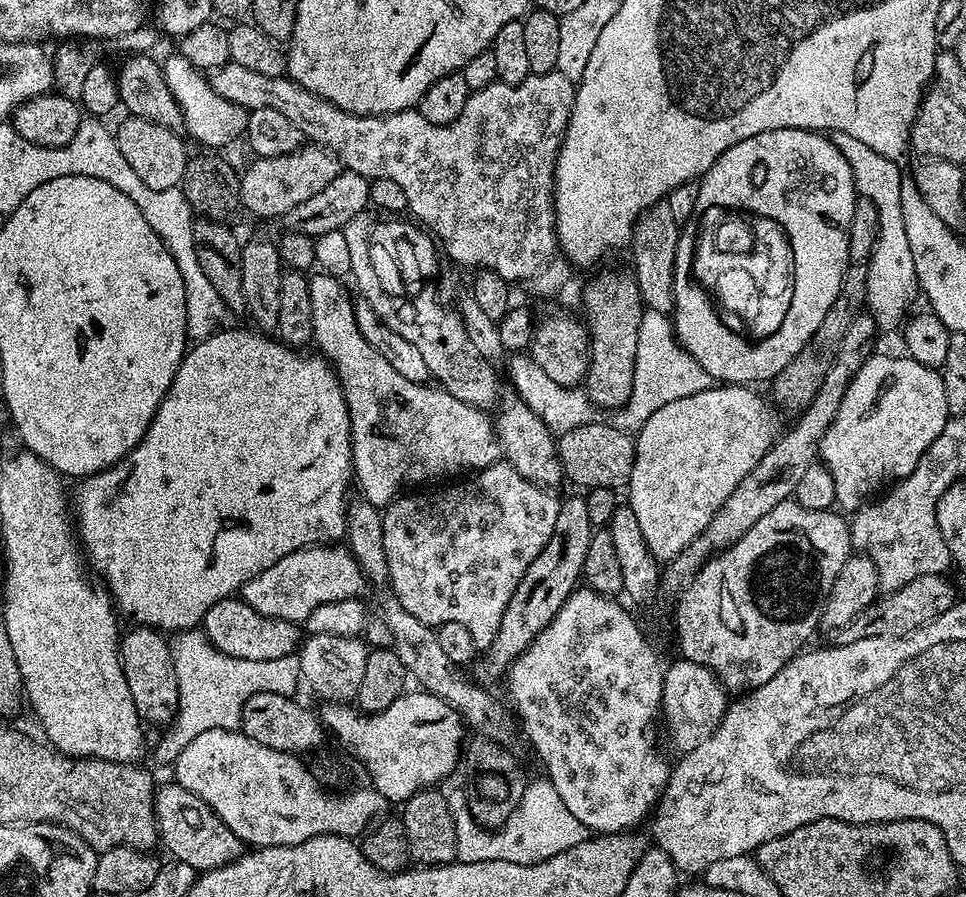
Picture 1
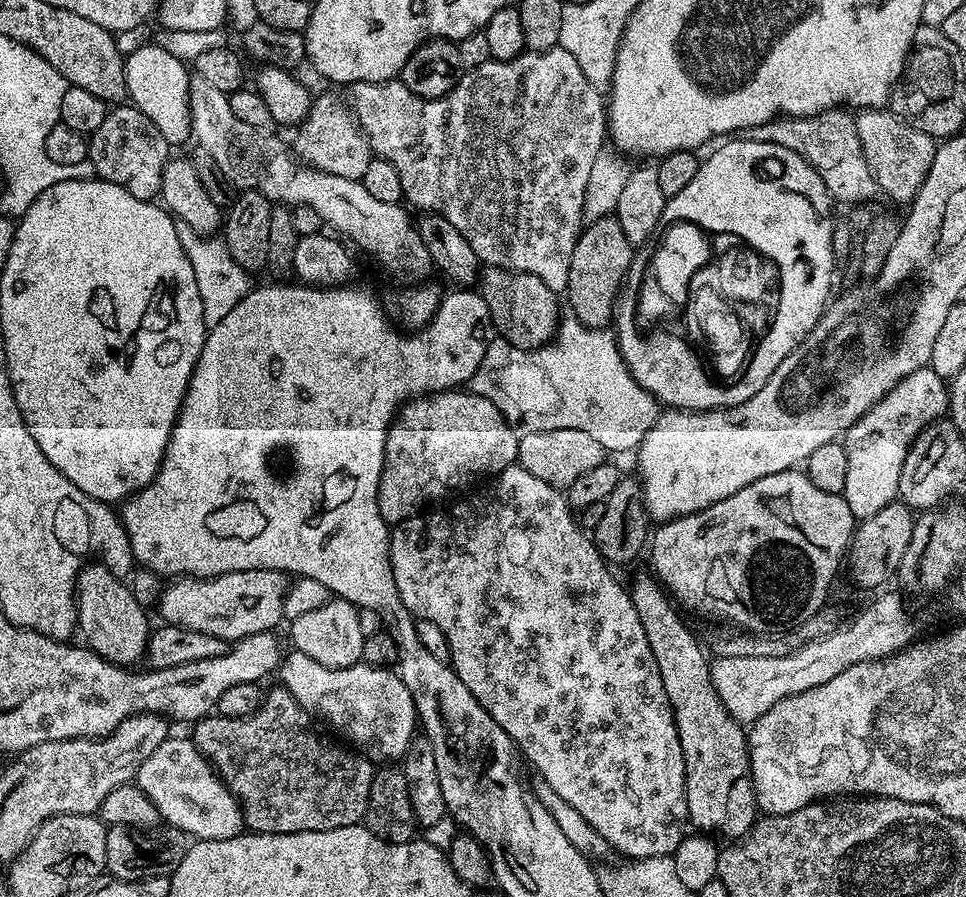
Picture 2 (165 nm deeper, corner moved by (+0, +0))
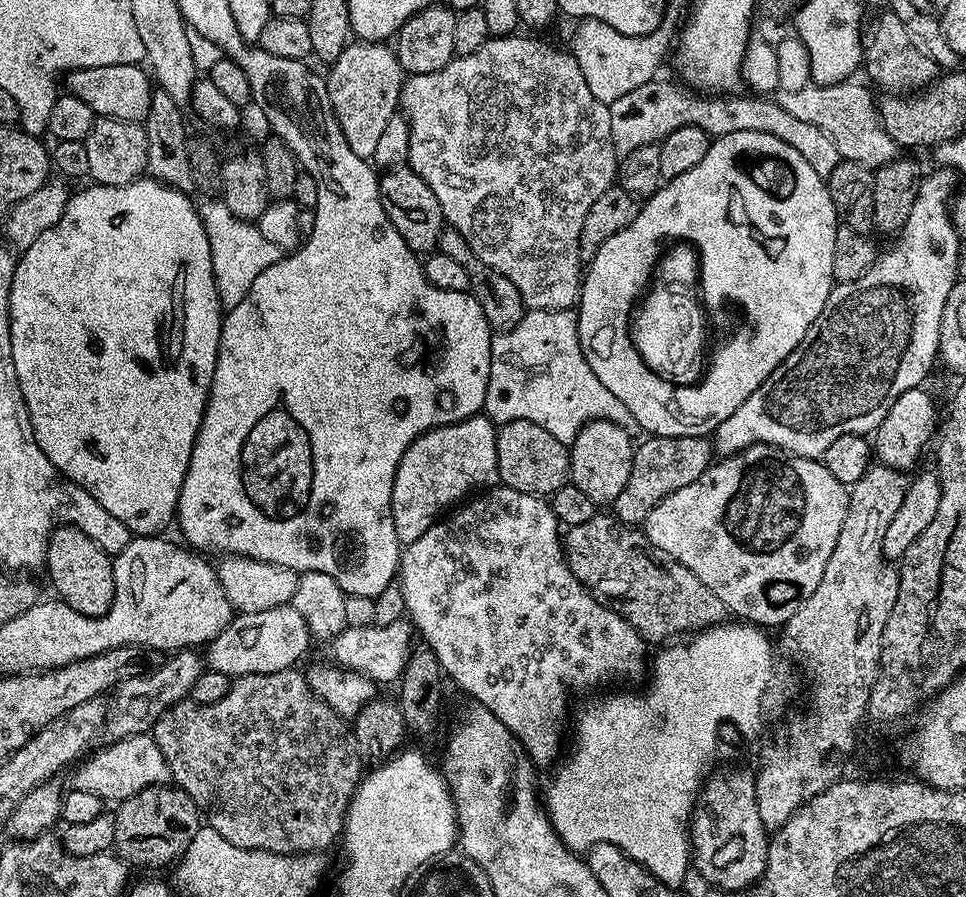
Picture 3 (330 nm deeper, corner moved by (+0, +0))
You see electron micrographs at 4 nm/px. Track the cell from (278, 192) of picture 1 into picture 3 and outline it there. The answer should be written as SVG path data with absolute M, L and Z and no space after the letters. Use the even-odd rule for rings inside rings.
M350 42L327 69L330 106L354 154L371 158L386 122L397 115L400 87L406 79L395 51L384 42Z

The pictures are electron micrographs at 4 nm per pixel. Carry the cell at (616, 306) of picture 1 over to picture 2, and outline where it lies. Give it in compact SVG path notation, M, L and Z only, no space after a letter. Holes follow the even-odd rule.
M615 215L598 218L581 231L576 239L574 254L570 254L566 299L583 327L604 330L613 323L616 299L624 287L624 278L632 264L633 255L634 245L626 238L626 230L622 230Z

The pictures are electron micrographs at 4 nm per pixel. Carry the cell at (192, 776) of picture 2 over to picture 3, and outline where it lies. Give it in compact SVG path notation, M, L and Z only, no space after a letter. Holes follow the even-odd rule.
M151 735L127 736L121 740L113 739L111 743L109 748L104 748L101 752L93 751L75 769L77 770L75 788L86 790L86 794L94 794L102 802L108 800L119 802L129 800L134 794L155 784L169 783L166 758L162 756L162 750L158 750L158 746L152 741Z

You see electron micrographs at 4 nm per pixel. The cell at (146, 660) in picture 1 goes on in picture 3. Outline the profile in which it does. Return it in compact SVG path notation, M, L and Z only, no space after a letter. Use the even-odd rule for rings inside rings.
M65 524L52 531L46 550L46 573L52 579L52 588L57 597L66 606L73 608L78 614L101 616L108 612L114 598L113 557L103 552L82 530Z

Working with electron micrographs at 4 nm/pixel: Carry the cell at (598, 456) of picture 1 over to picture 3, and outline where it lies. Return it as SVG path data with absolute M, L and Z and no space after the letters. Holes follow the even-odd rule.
M511 420L496 429L500 484L522 494L551 498L570 480L570 448L558 442L550 430L529 420Z

